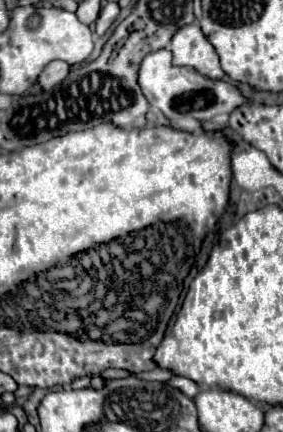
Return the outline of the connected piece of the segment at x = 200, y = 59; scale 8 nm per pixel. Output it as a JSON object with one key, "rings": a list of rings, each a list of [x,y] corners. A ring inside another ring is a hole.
{"rings":[[[197,23],[181,27],[173,39],[171,39],[171,53],[173,53],[173,65],[185,65],[193,67],[197,73],[213,79],[225,79],[225,73],[219,65],[219,57],[201,33],[201,27]]]}

